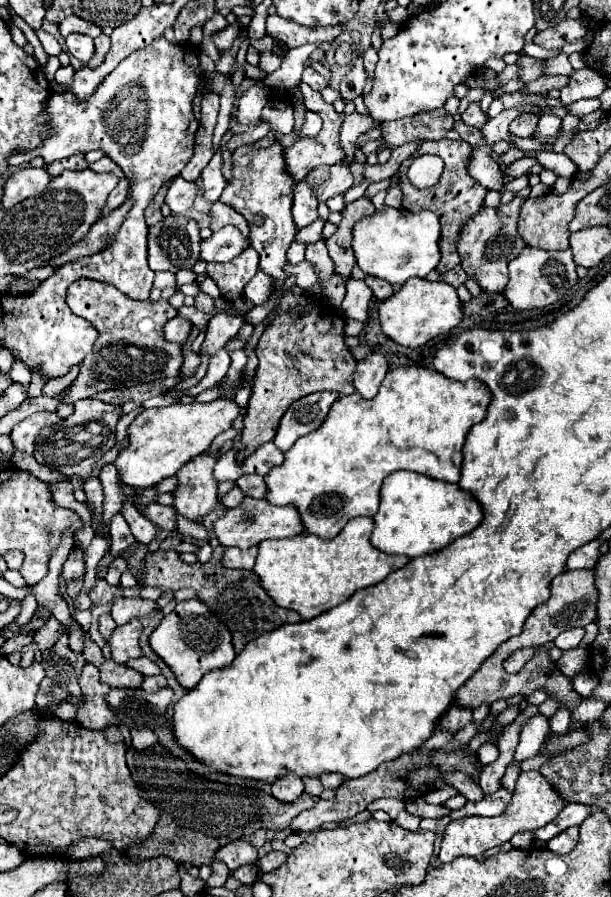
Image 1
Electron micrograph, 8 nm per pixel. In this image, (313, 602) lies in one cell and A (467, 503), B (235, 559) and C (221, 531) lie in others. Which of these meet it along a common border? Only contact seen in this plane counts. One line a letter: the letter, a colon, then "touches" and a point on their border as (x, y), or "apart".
A: touches (379, 549)
B: touches (255, 558)
C: touches (279, 538)

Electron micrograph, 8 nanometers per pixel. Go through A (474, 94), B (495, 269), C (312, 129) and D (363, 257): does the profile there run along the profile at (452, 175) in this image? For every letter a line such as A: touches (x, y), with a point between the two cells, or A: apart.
A: apart
B: touches (459, 233)
C: apart
D: touches (439, 224)

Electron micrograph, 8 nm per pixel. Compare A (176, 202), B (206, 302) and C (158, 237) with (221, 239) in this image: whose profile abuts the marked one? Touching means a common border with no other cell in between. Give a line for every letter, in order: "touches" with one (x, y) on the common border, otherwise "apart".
A: apart
B: apart
C: touches (199, 250)

